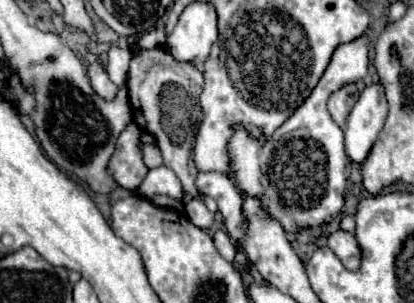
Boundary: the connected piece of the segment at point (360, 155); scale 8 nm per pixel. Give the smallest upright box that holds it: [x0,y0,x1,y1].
[344,82,388,162]

